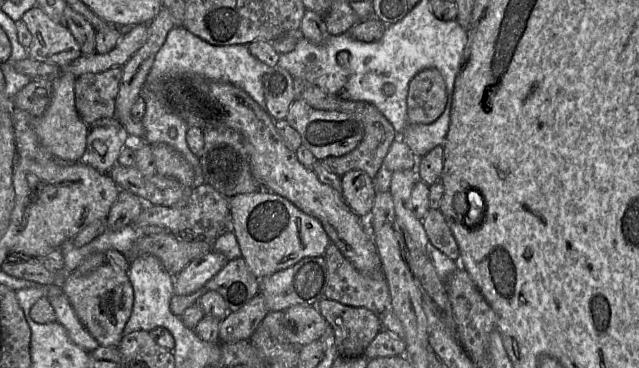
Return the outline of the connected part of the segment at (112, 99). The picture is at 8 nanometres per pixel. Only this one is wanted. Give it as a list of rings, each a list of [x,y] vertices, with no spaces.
[[[121,67],[85,74],[76,79],[75,107],[80,119],[89,128],[100,119],[116,118],[116,98],[121,79]]]

